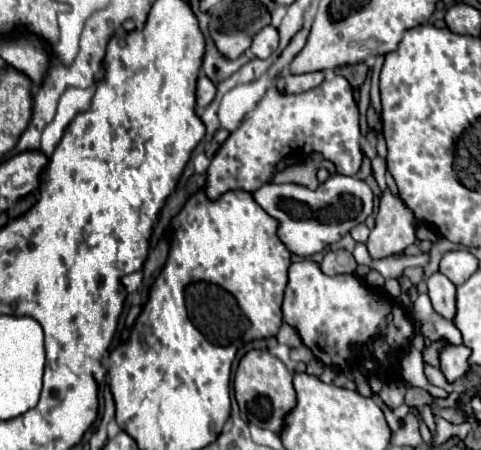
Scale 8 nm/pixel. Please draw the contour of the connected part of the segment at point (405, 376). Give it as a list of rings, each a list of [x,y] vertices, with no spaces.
[[[417,334],[413,339],[407,355],[403,355],[400,360],[400,379],[407,387],[420,387],[428,391],[434,398],[446,398],[448,393],[429,383],[424,373],[424,362],[421,350],[425,339],[421,334]]]

